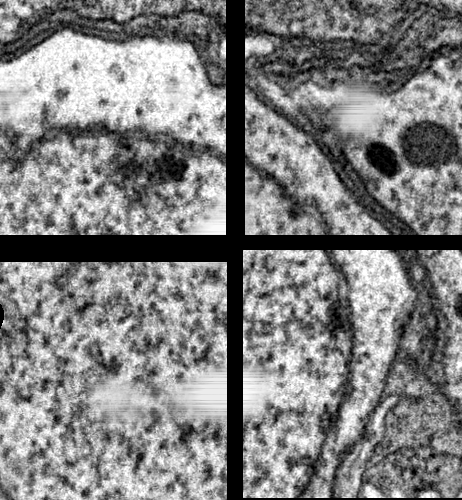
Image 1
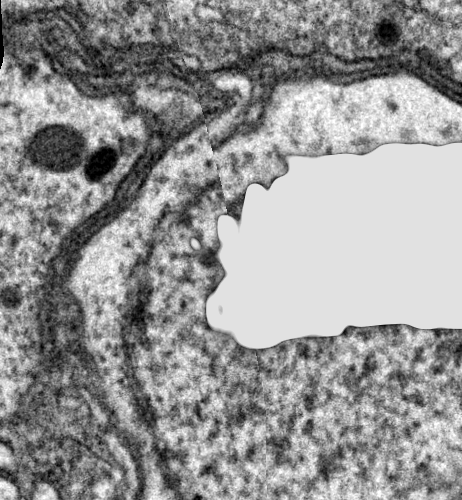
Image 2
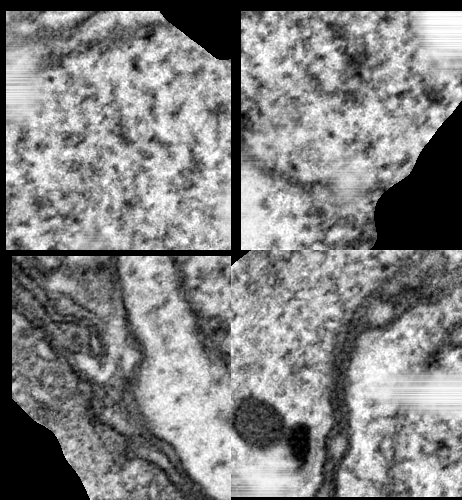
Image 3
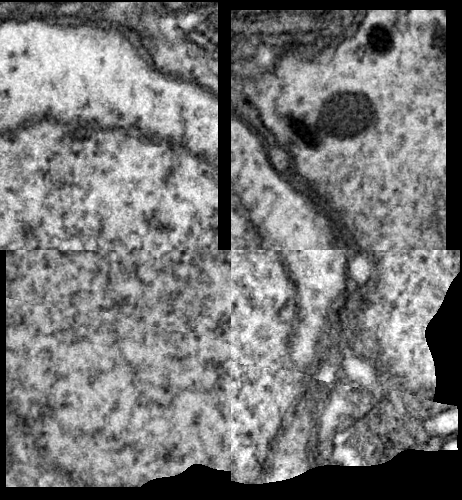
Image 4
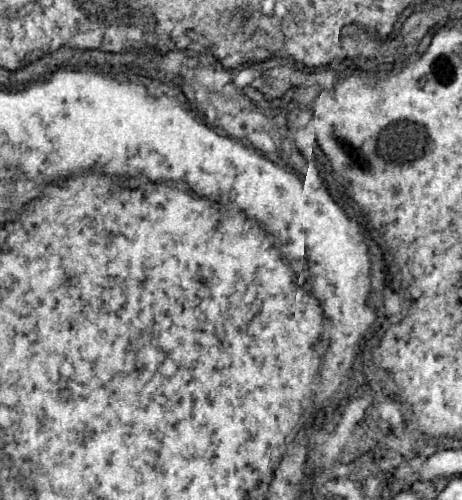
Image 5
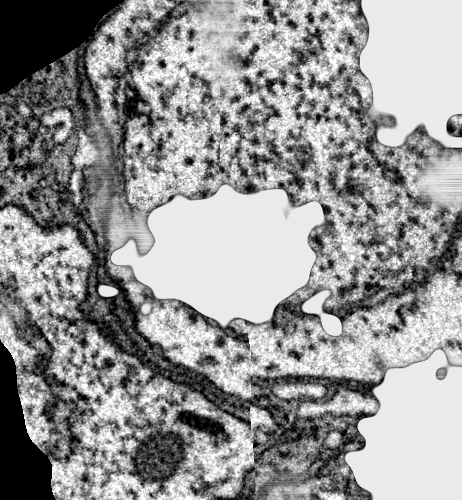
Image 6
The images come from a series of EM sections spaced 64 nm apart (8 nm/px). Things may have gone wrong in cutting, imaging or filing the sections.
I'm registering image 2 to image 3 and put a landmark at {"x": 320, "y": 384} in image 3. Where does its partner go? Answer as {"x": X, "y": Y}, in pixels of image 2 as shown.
{"x": 77, "y": 219}

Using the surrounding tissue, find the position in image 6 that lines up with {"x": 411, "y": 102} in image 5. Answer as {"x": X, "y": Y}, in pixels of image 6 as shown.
{"x": 168, "y": 495}

